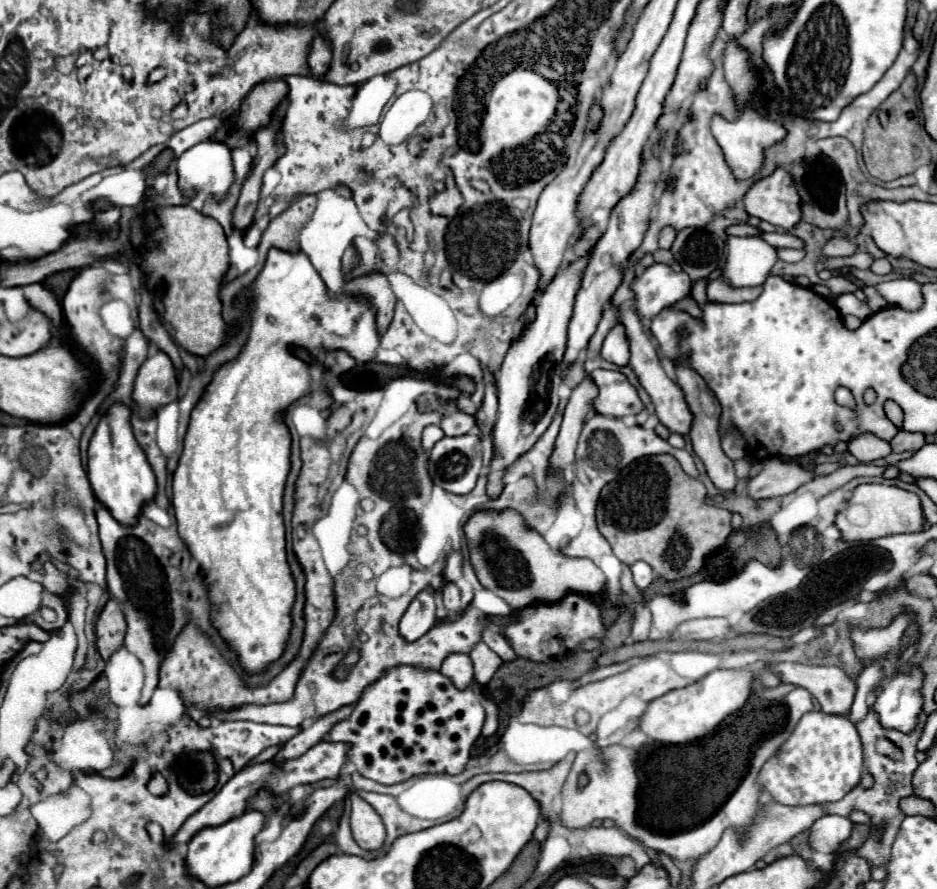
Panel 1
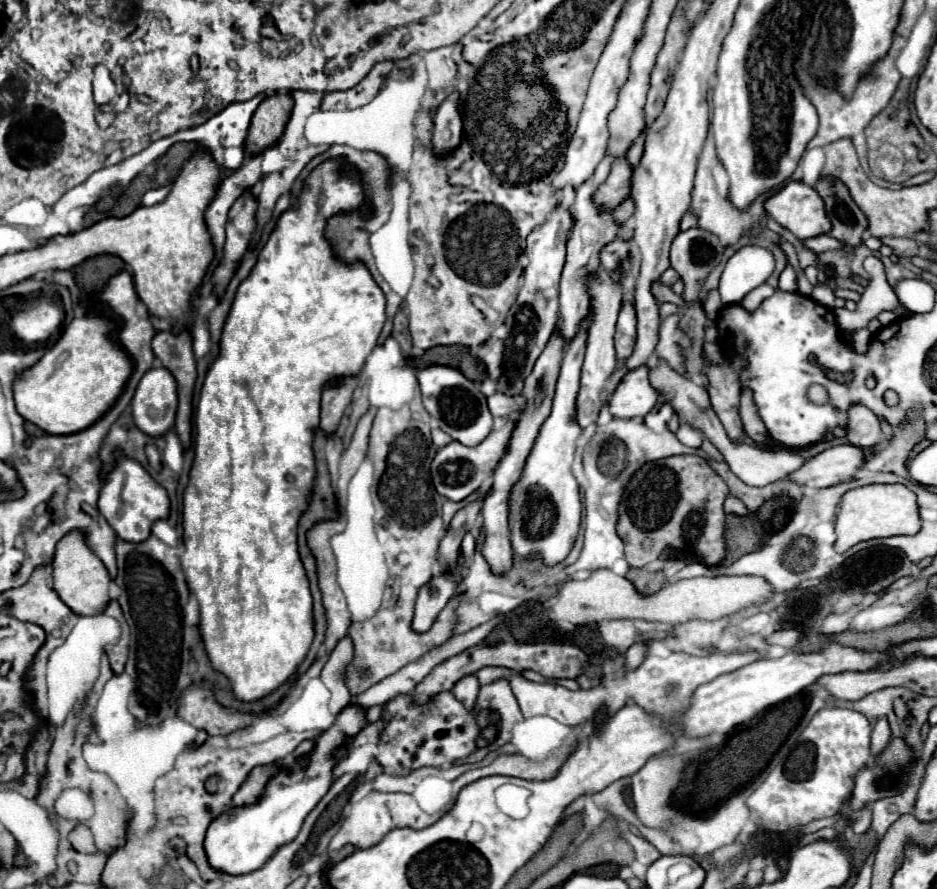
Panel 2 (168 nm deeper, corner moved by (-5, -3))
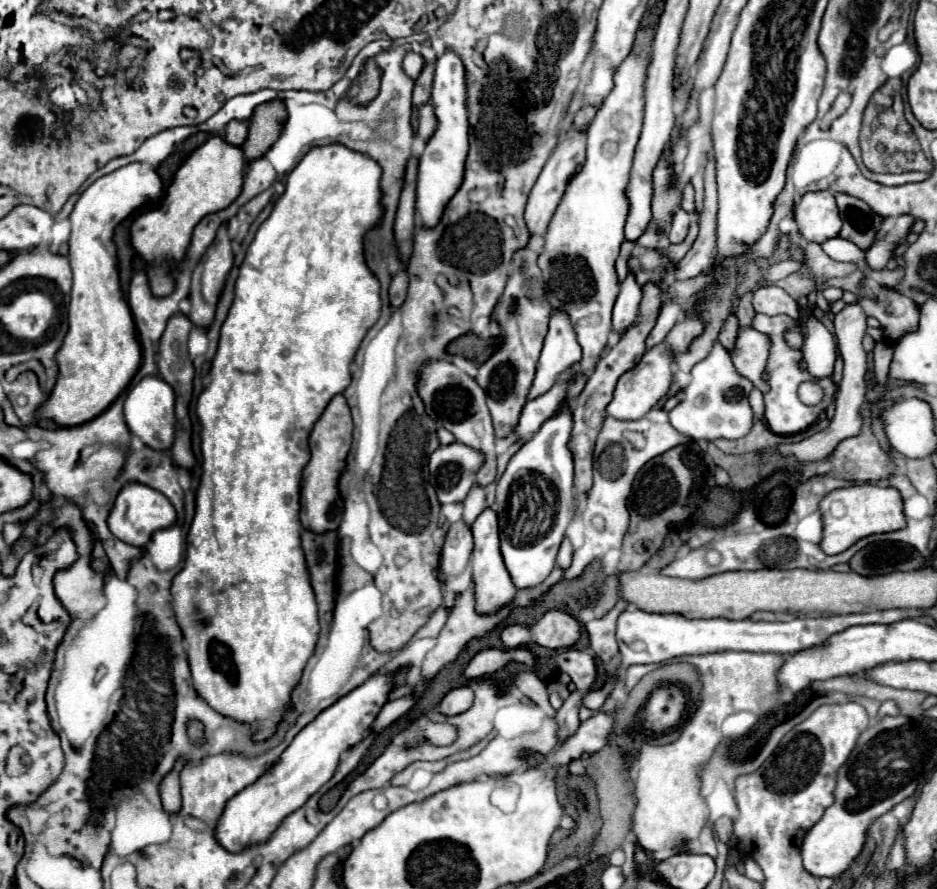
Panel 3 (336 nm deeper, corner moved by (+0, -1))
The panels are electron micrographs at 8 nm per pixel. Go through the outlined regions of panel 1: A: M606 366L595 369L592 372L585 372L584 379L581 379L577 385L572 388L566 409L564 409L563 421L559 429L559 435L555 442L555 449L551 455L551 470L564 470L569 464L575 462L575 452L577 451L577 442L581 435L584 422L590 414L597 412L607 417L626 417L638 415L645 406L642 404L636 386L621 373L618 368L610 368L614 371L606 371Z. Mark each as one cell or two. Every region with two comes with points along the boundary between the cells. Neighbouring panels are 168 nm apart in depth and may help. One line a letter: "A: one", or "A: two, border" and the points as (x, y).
A: two, border (589, 372), (589, 376), (598, 389), (592, 401), (594, 411)

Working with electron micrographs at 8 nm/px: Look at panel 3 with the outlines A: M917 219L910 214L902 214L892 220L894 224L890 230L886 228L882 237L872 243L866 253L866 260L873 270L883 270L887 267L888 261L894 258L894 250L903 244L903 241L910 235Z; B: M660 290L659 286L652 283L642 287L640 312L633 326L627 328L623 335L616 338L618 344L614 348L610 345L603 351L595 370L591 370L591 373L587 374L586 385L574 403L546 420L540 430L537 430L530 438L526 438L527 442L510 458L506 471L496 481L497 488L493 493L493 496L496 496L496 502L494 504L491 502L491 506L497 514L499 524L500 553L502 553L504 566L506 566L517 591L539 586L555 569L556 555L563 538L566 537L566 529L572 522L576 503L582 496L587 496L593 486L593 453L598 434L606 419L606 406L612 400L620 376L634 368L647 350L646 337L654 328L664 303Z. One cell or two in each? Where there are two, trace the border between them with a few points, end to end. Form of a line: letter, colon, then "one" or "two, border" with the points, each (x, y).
A: one
B: two, border (569, 407), (572, 424), (567, 448), (572, 457), (572, 483), (574, 497), (577, 500)

